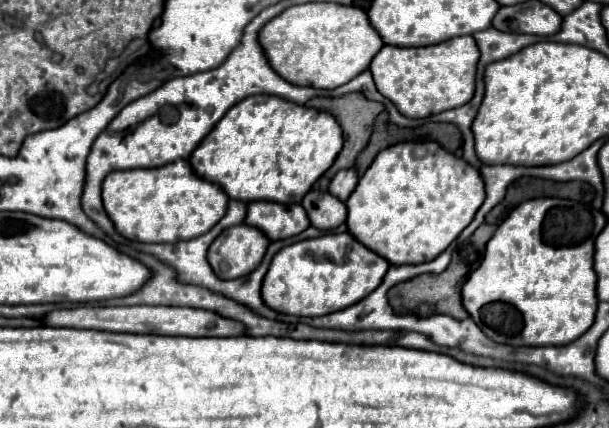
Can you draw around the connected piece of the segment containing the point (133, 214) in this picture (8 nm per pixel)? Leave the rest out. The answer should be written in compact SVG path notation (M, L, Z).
M175 160L161 168L117 170L103 182L103 206L115 228L129 240L179 242L211 230L227 212L229 196L217 184L197 176L187 160Z

